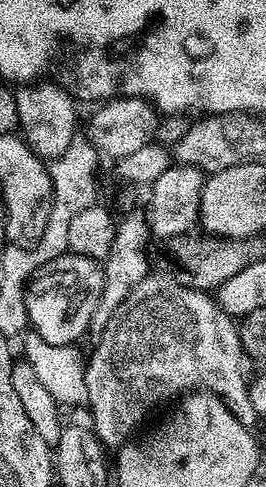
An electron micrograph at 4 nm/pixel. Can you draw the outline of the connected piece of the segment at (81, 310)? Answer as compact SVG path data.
M66 253L59 256L28 281L24 293L26 299L26 313L32 330L38 333L44 341L51 345L63 346L78 342L77 339L88 332L92 313L96 309L97 299L103 290L104 277L100 264L94 259Z

